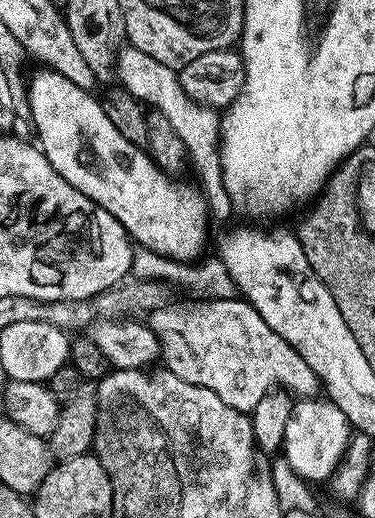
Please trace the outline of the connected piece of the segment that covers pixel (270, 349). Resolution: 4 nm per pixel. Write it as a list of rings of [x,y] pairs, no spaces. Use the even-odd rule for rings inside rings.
[[[242,297],[193,302],[192,306],[161,306],[149,316],[150,328],[160,340],[161,356],[167,360],[170,373],[217,392],[229,408],[244,412],[255,411],[257,404],[276,388],[292,390],[287,392],[299,394],[295,396],[300,399],[320,393],[321,381],[313,368]]]

